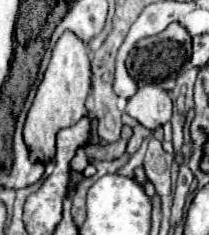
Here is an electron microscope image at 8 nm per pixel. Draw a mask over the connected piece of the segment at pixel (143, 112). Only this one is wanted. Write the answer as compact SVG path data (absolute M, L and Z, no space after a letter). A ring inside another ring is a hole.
M141 84L137 94L127 100L127 114L139 120L149 130L163 126L171 120L173 114L173 100L167 90L159 84Z

